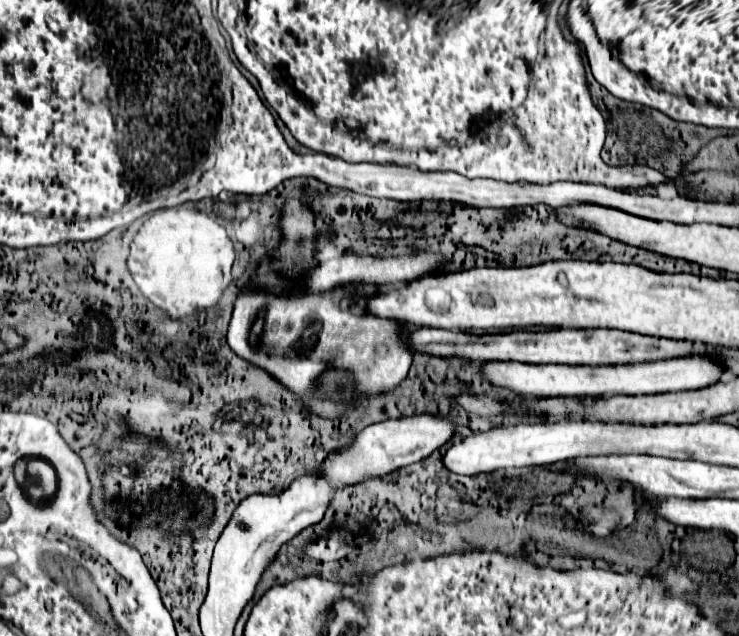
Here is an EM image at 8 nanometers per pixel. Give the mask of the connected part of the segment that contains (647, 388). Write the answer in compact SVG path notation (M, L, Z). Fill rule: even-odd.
M673 358L663 362L631 366L563 366L563 364L523 364L523 362L483 362L479 376L491 386L511 390L513 394L547 398L547 396L605 396L605 394L661 394L707 388L721 380L723 368L711 358Z

